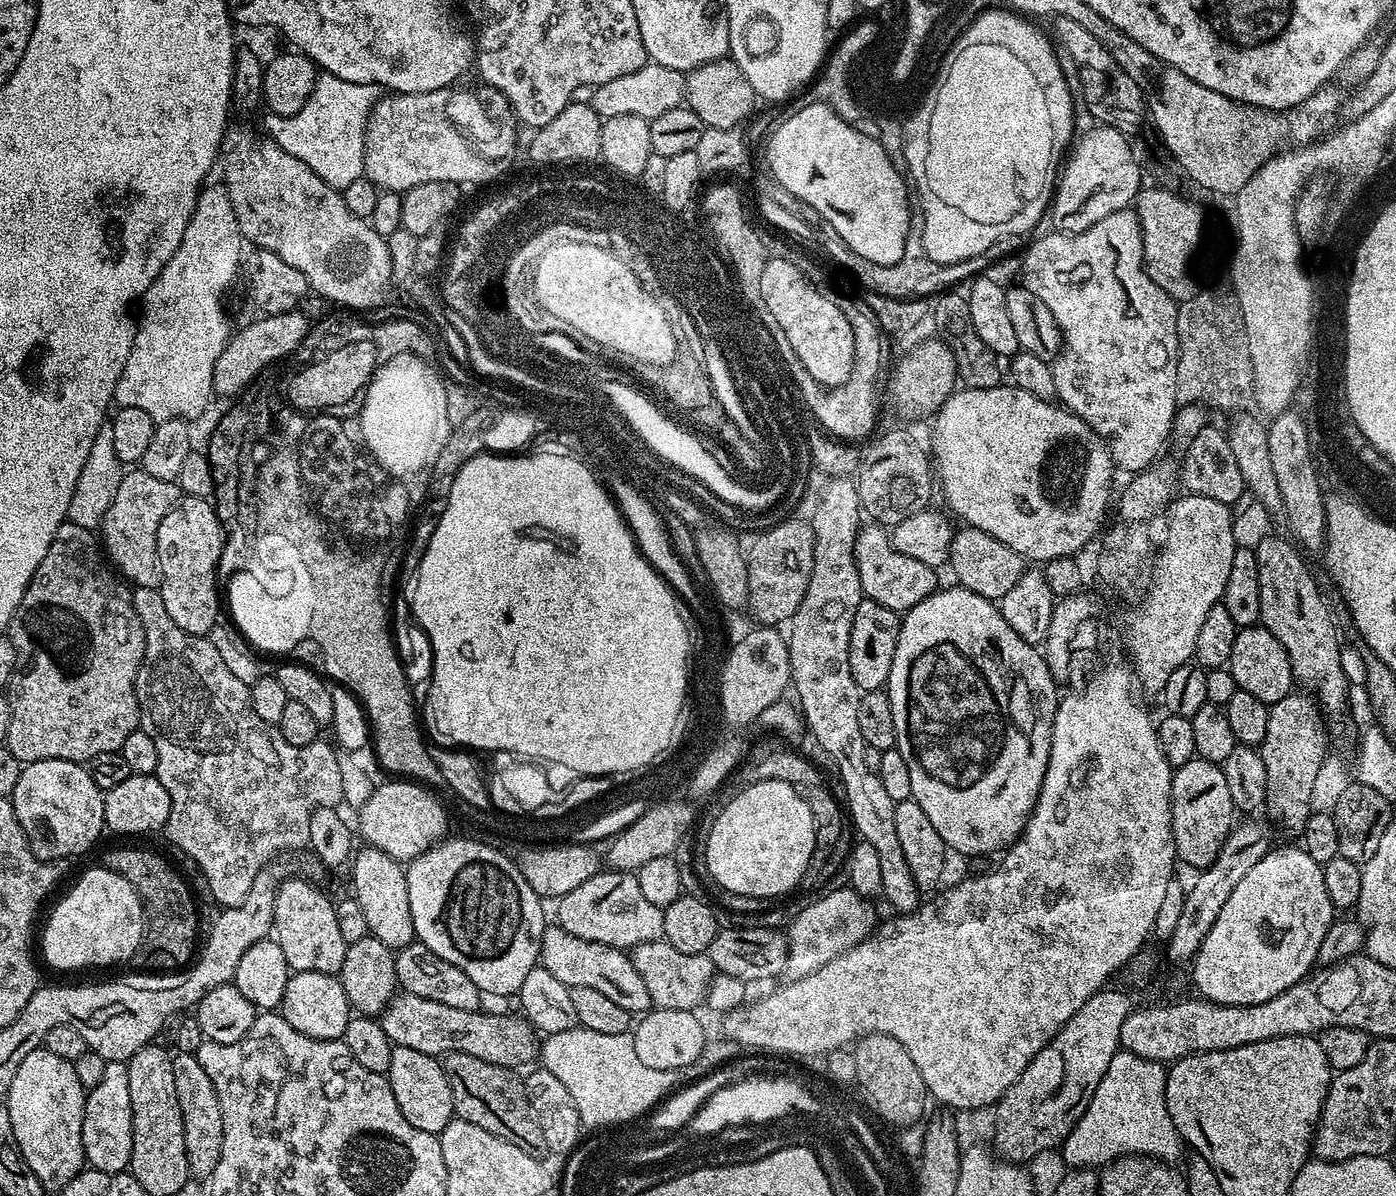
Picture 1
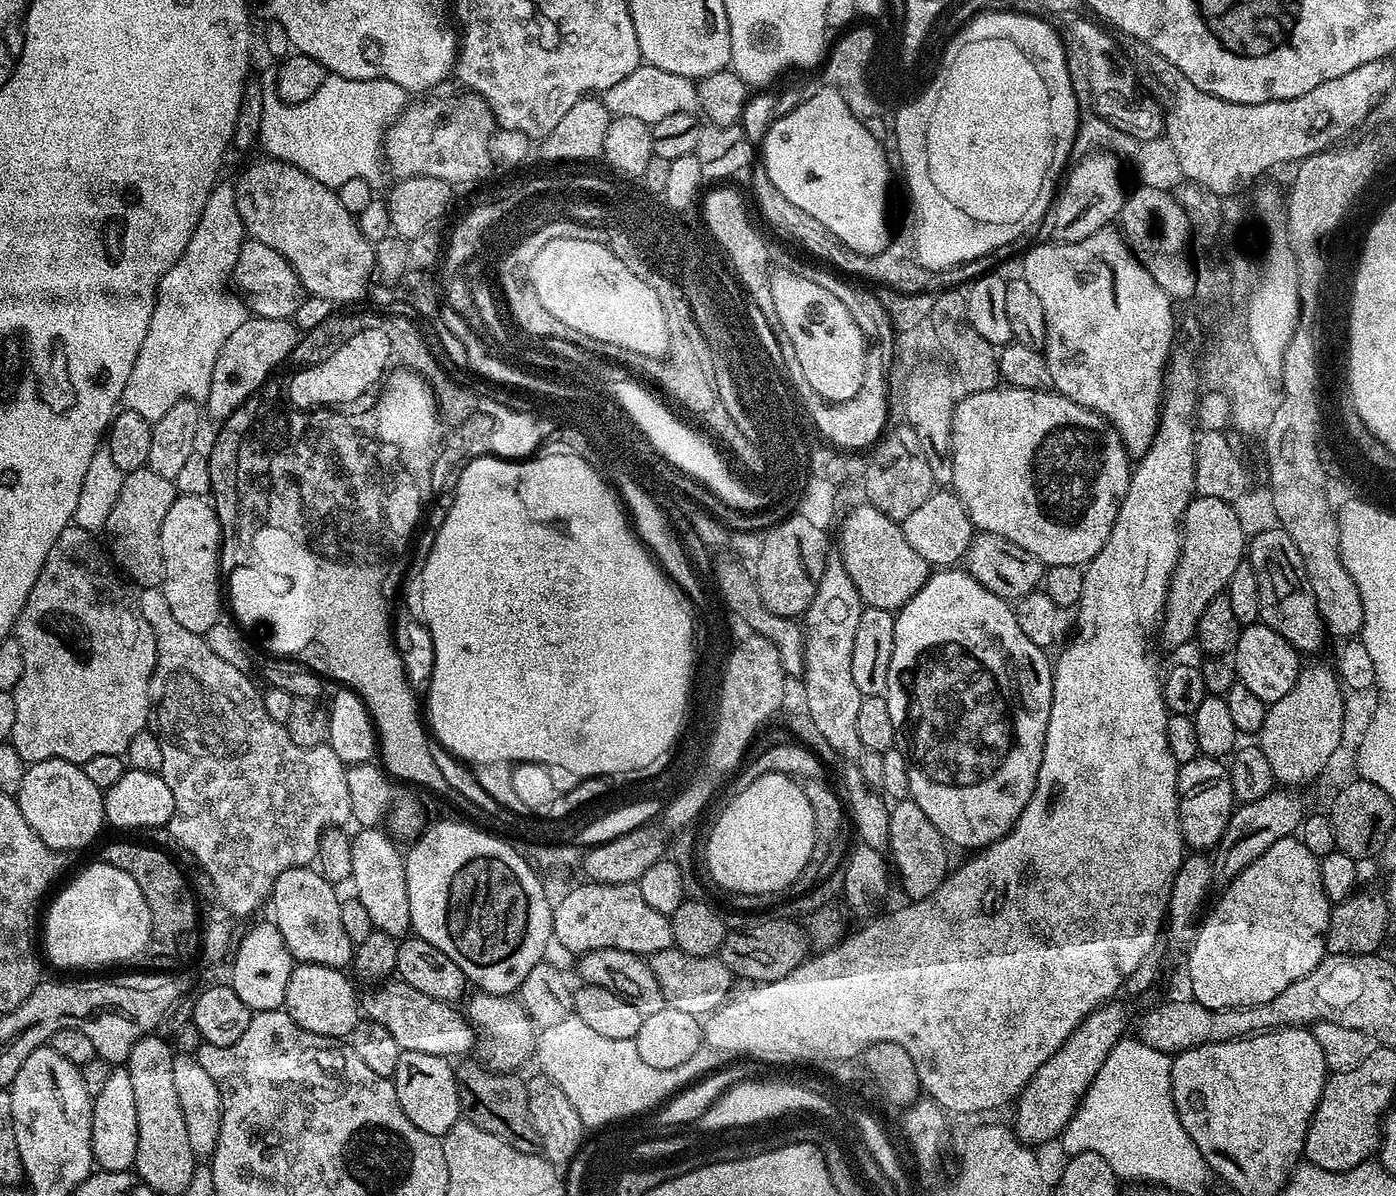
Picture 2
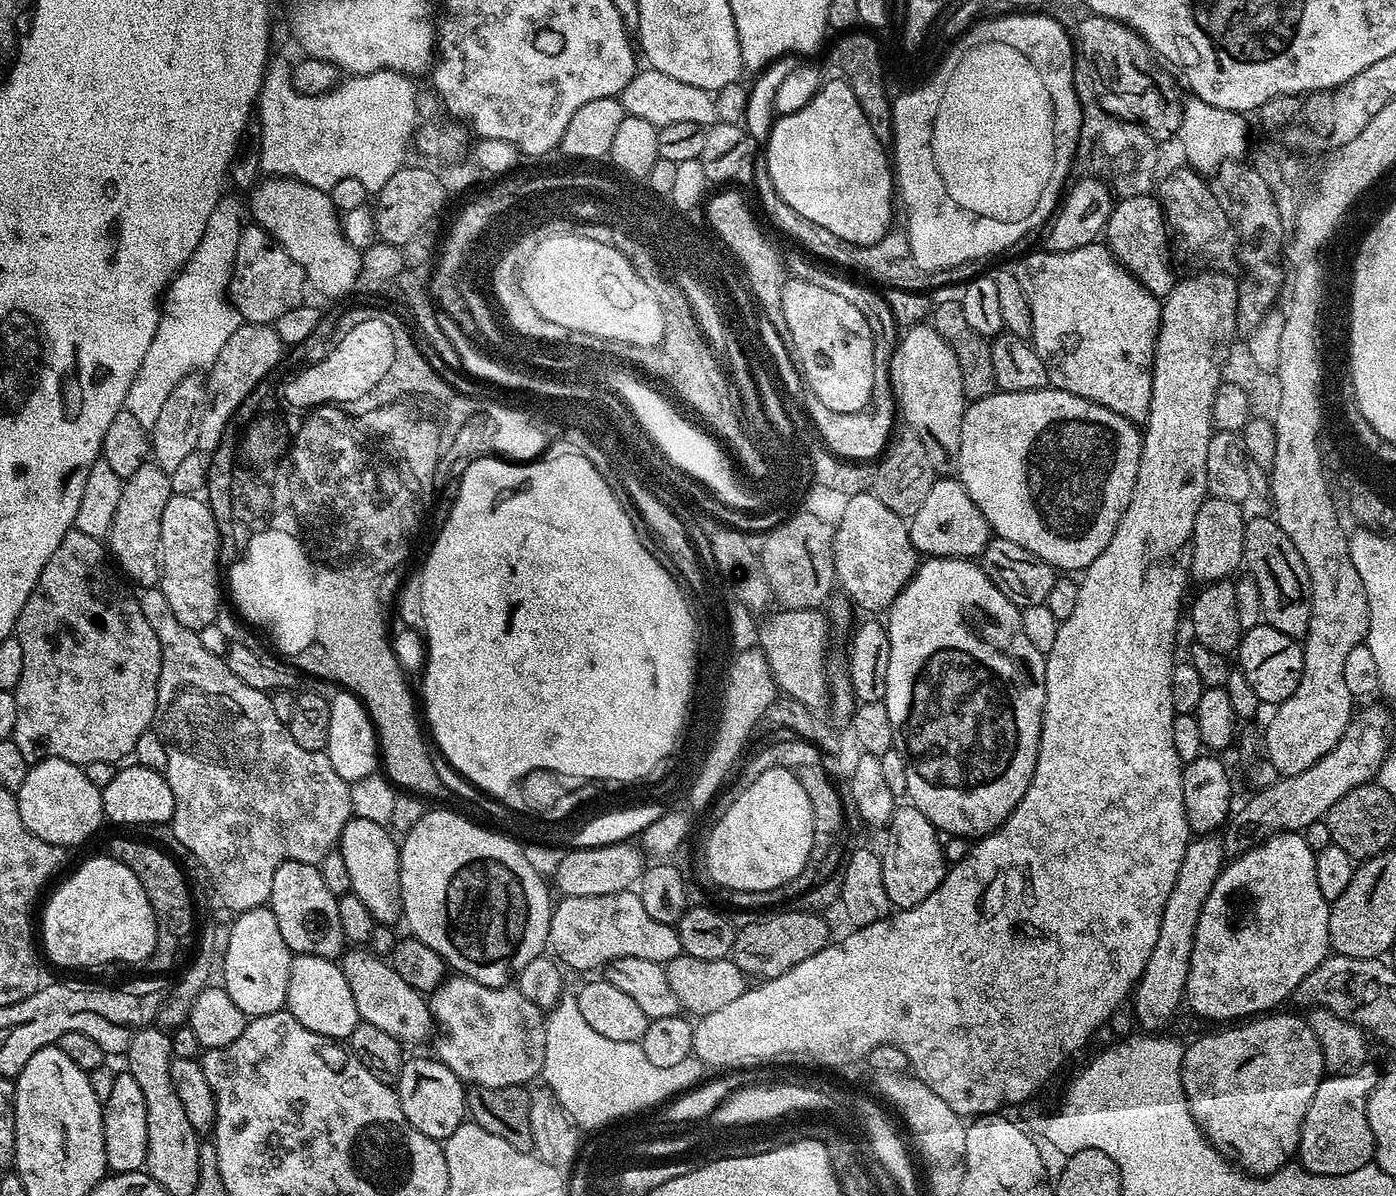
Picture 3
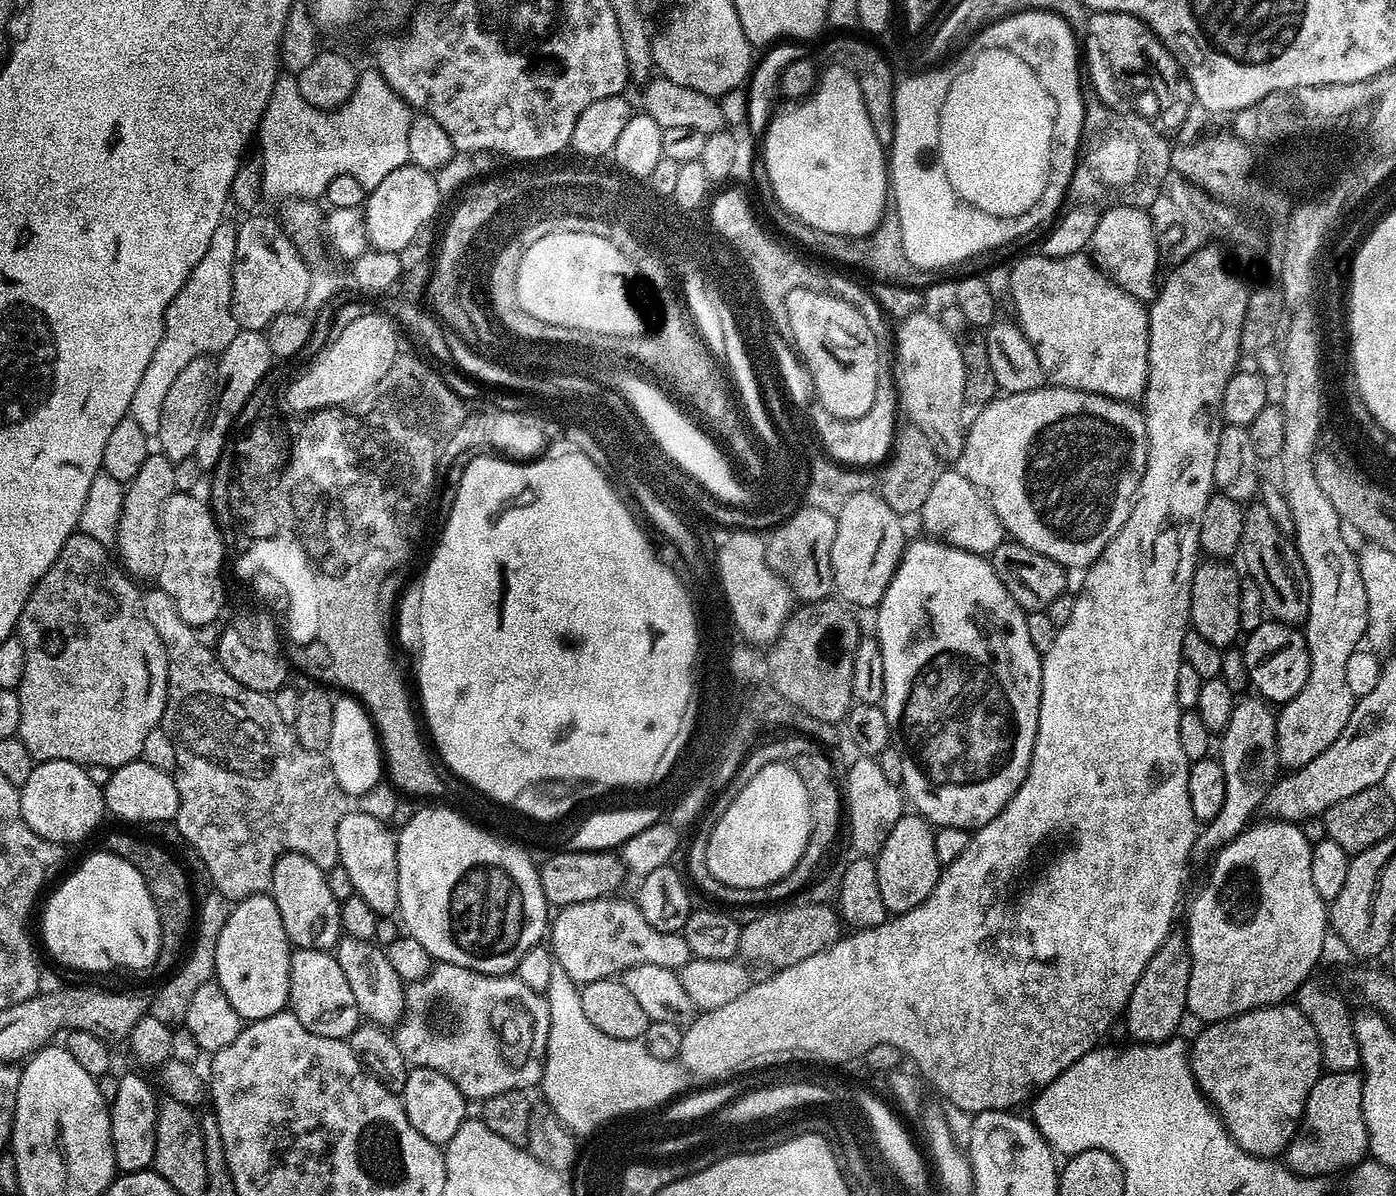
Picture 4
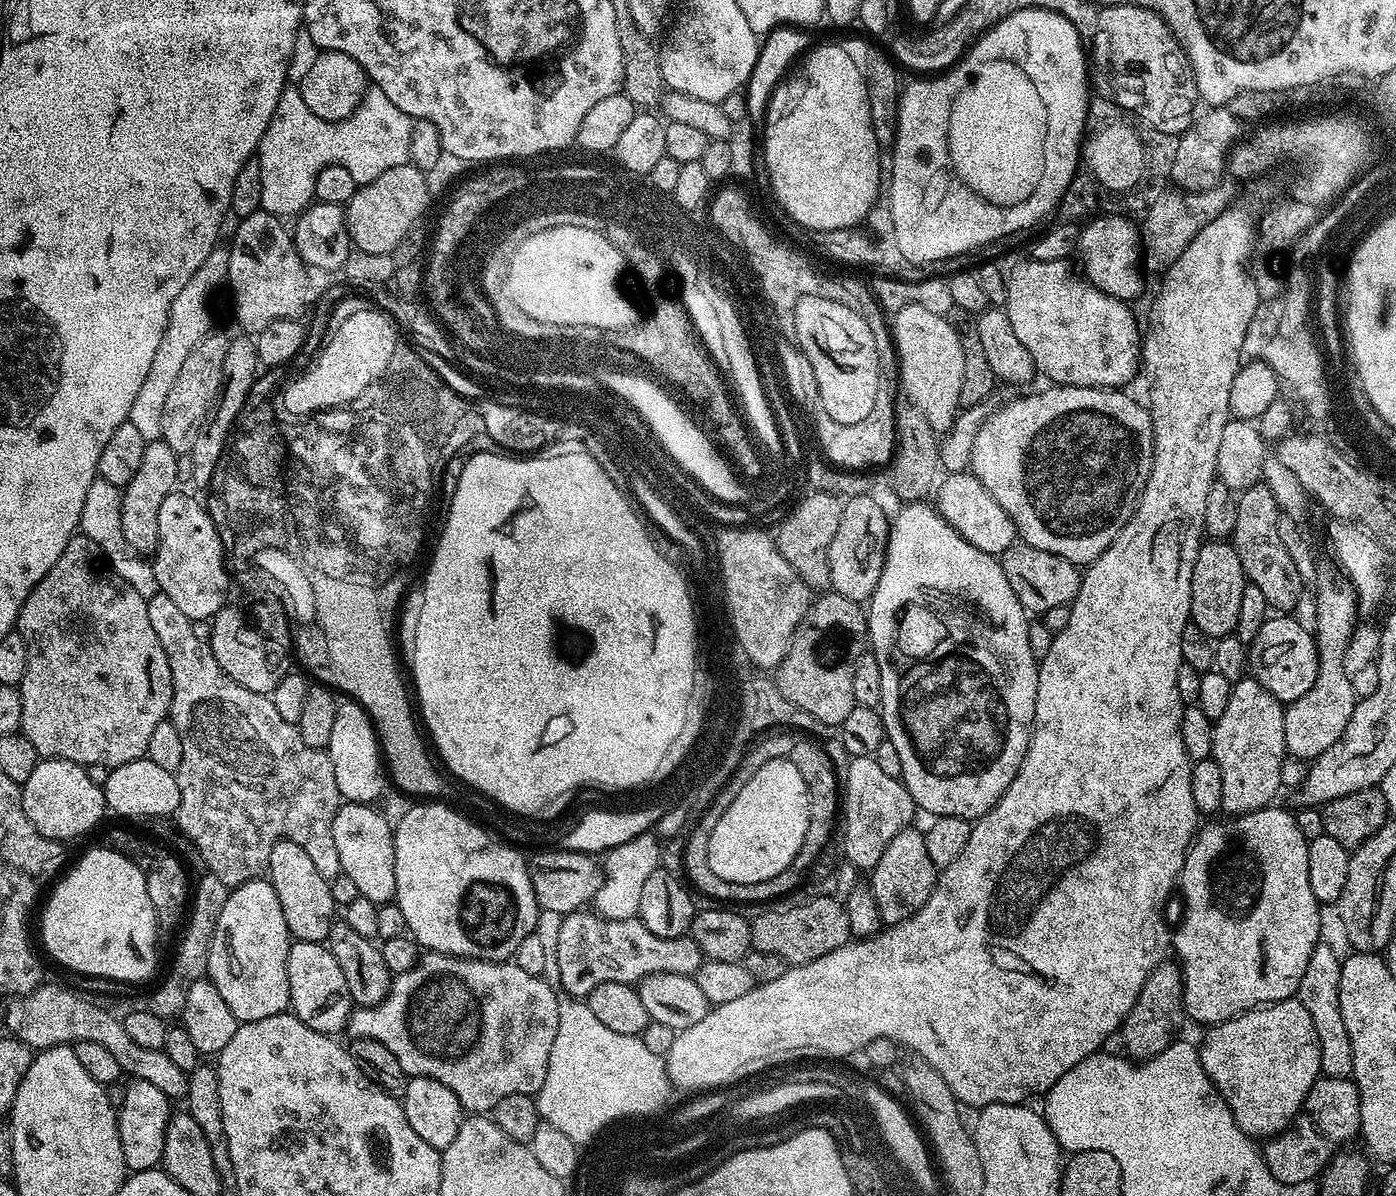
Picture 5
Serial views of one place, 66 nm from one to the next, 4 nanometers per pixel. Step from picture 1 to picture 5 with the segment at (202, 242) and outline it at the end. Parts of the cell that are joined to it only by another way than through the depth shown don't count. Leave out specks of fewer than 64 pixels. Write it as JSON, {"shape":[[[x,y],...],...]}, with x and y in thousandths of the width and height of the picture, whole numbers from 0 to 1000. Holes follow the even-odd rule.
{"shape":[[[156,206],[149,213],[142,229],[139,229],[139,232],[133,237],[130,246],[128,246],[126,253],[123,255],[120,275],[119,279],[116,279],[116,286],[113,288],[113,293],[110,295],[110,304],[107,306],[107,313],[105,313],[102,319],[102,326],[99,326],[99,330],[96,333],[96,339],[93,339],[91,350],[91,354],[95,355],[102,362],[103,369],[115,367],[116,343],[119,339],[119,332],[122,330],[122,325],[125,323],[130,305],[133,304],[136,293],[139,293],[139,289],[142,289],[142,286],[145,286],[145,283],[148,283],[149,278],[153,277],[152,247],[157,241],[160,242],[163,237],[163,207]]]}

